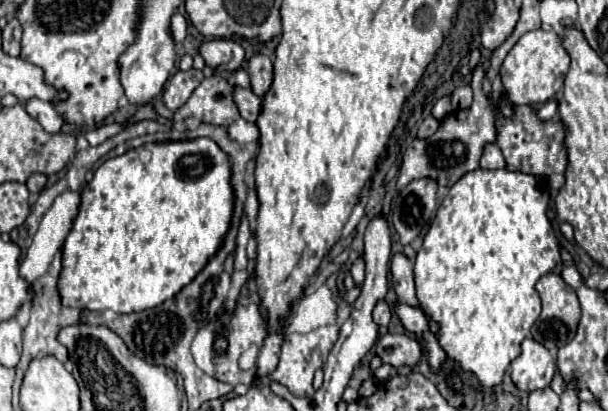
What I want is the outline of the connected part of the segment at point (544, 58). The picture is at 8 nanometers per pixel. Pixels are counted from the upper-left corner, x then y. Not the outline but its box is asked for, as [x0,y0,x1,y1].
[501,29,569,105]

